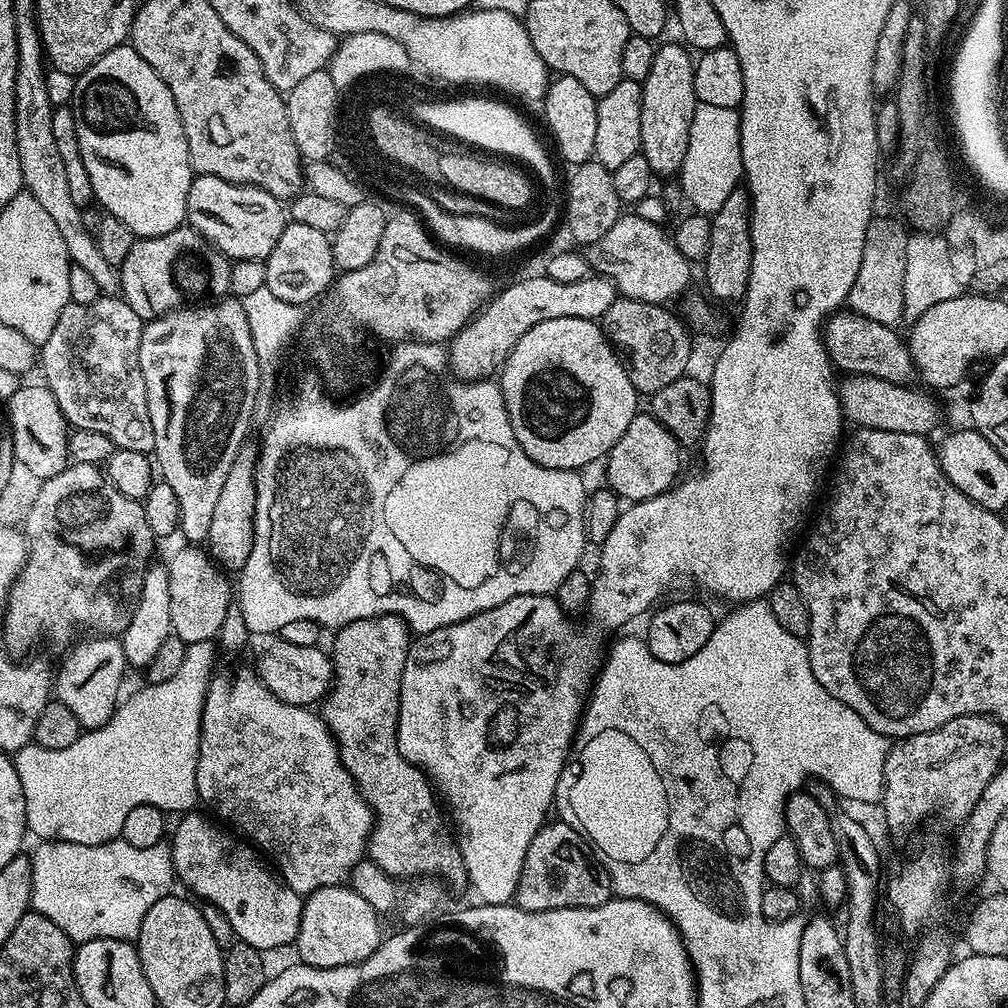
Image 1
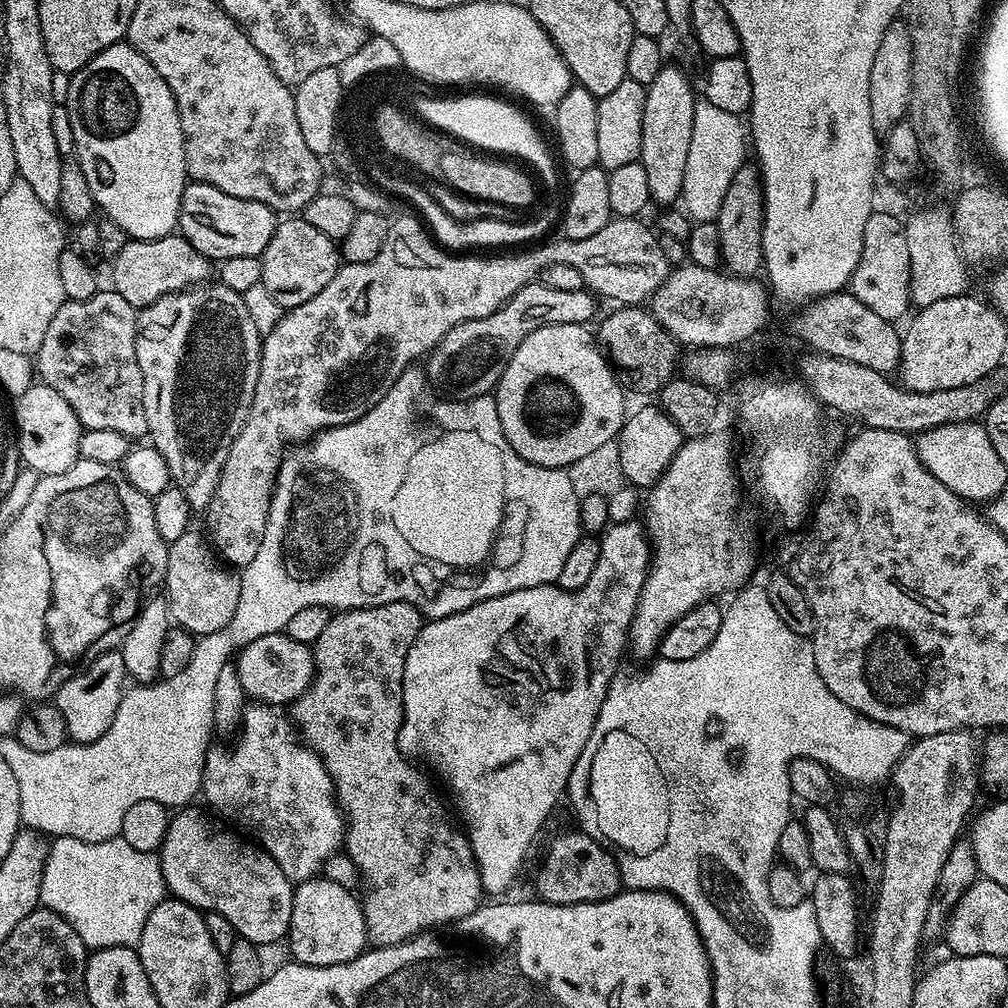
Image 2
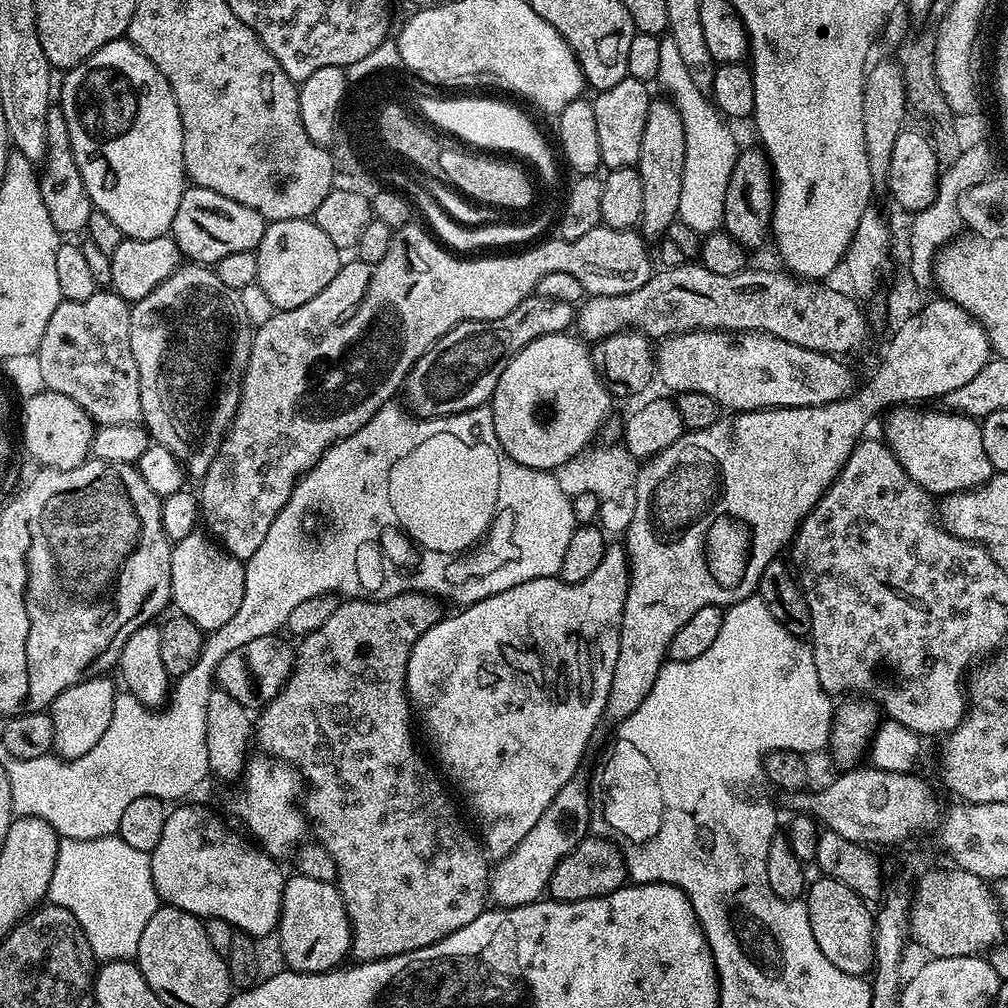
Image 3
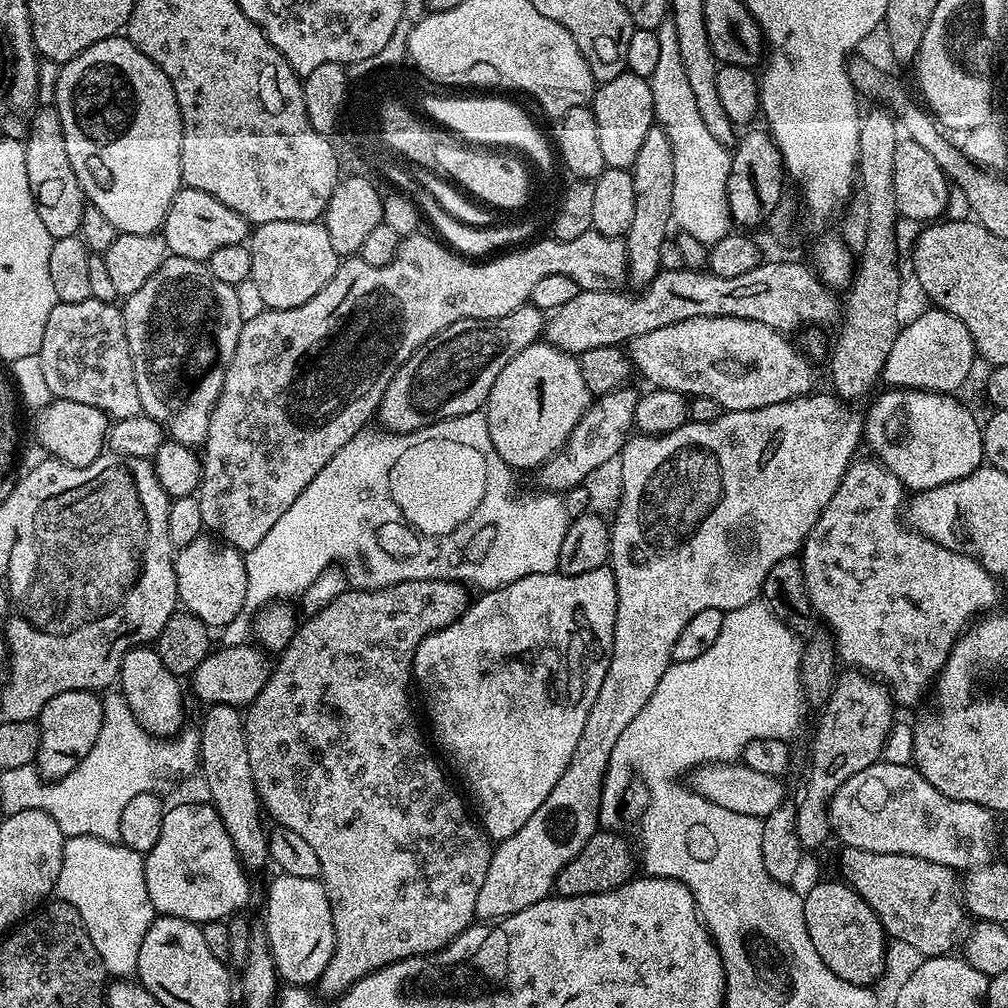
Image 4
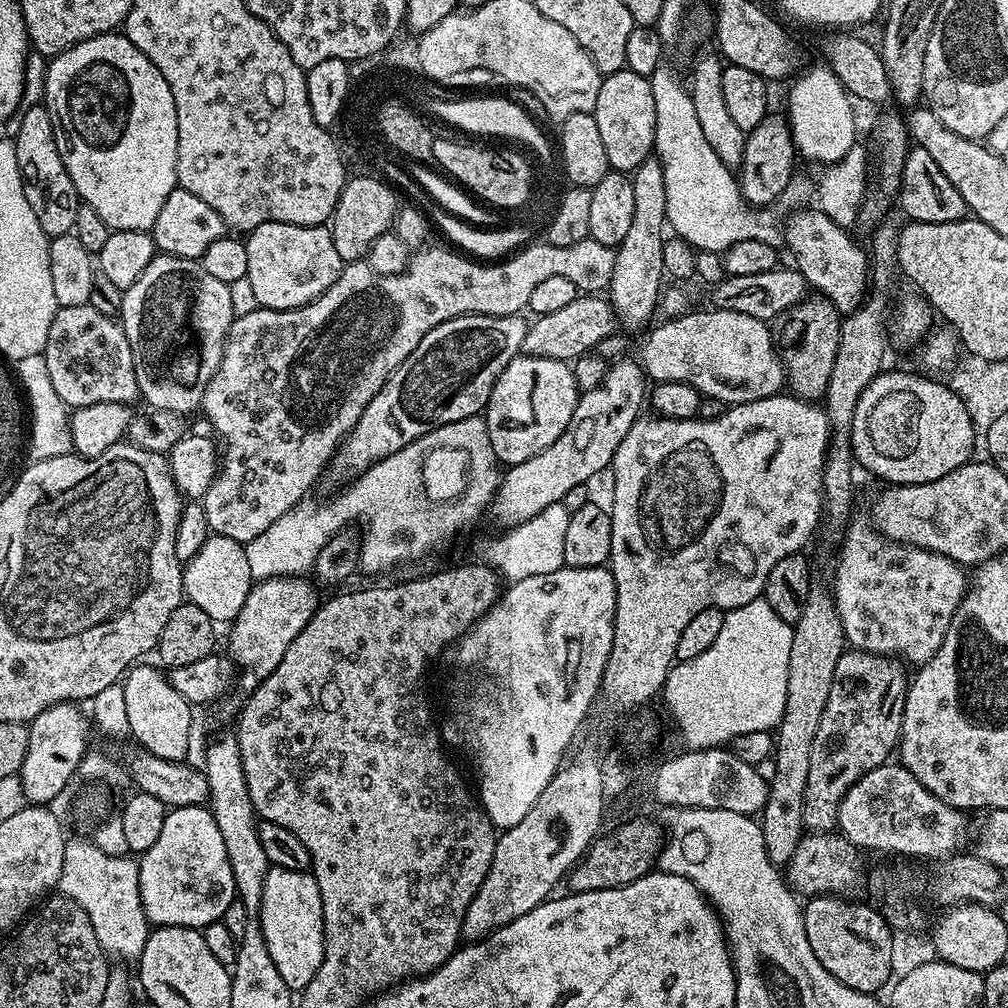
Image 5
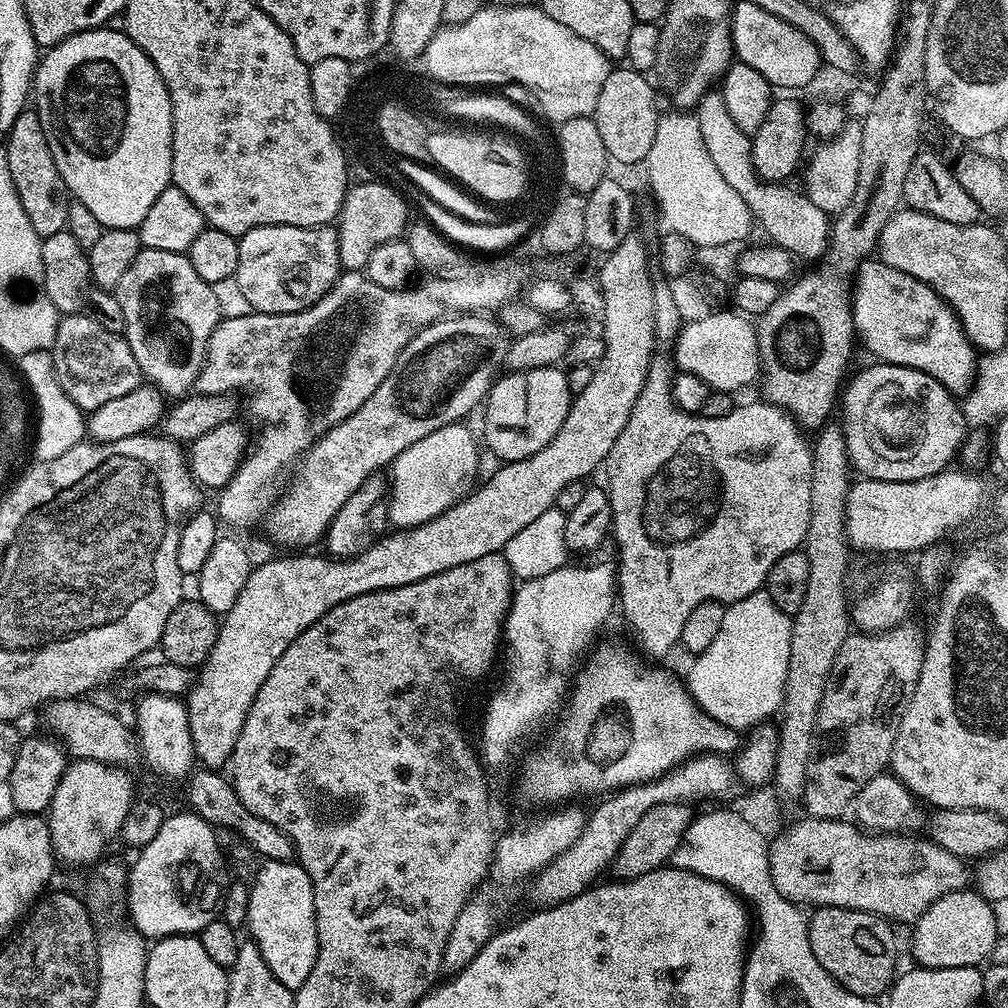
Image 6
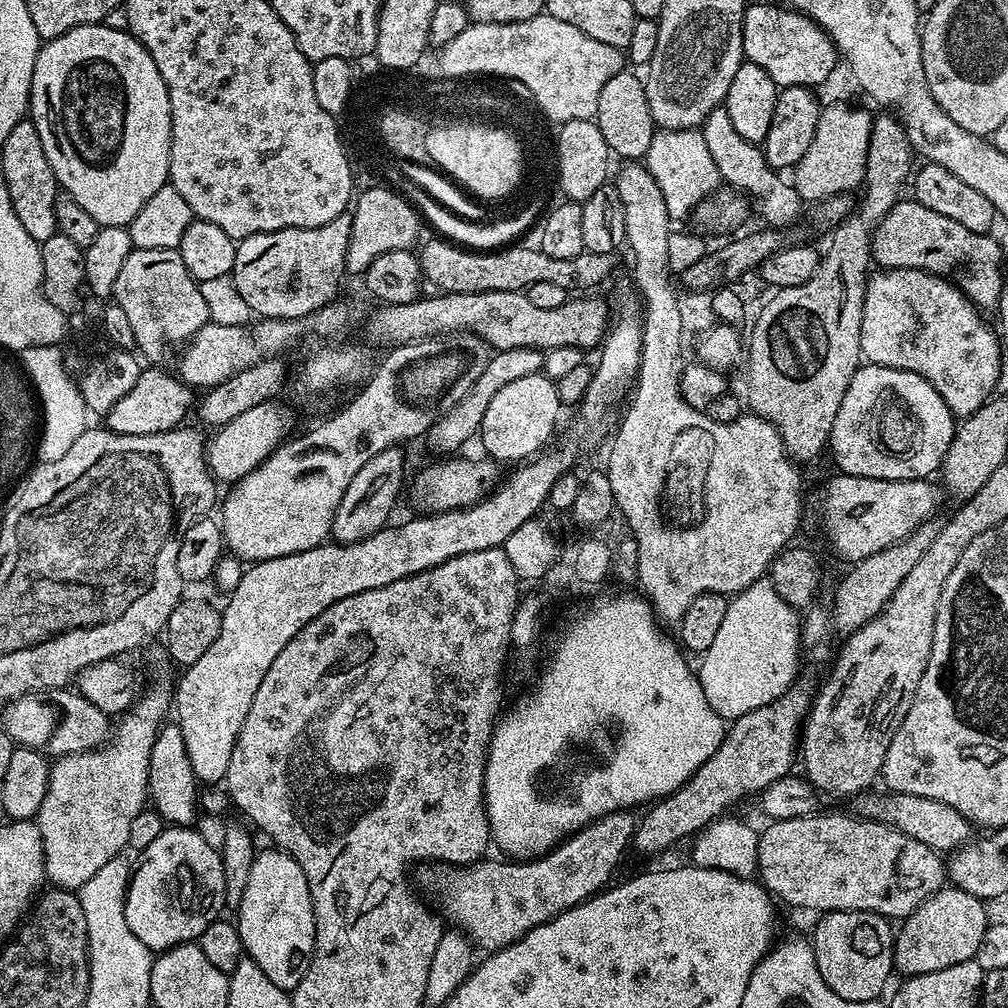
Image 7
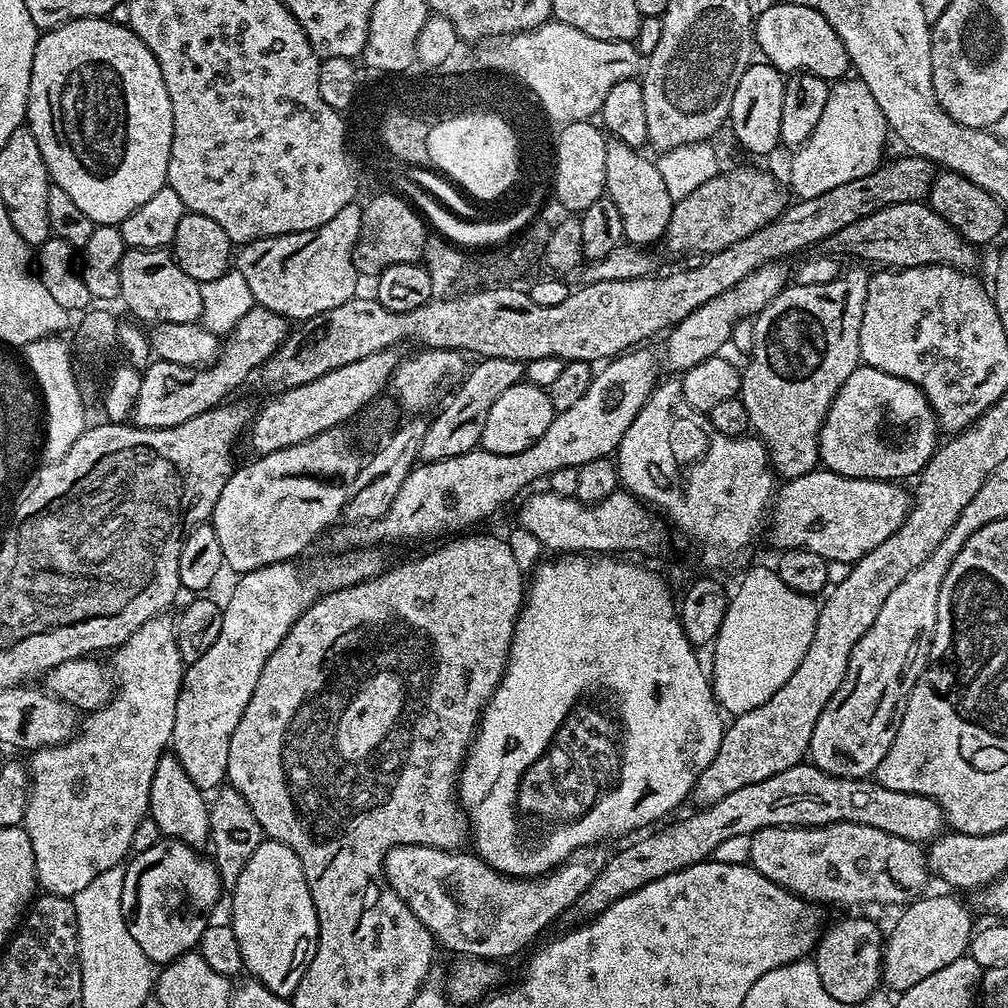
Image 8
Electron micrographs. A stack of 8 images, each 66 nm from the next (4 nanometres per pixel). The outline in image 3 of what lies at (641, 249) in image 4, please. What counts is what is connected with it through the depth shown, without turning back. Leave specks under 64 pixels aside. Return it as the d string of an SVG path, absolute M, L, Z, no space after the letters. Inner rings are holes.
M667 98L653 99L648 105L646 130L642 130L642 154L638 154L635 167L642 178L642 218L638 228L645 237L663 237L679 217L685 154L686 136L676 105Z

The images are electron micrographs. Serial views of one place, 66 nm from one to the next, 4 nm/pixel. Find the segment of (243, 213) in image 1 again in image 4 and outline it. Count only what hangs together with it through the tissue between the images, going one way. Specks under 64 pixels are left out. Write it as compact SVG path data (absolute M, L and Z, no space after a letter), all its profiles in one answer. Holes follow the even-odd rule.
M181 187L174 194L174 202L170 202L162 235L171 255L206 262L210 254L214 254L214 250L219 250L222 246L245 243L250 236L250 225L242 218L242 214L230 210L230 206L222 206L218 198L202 190Z

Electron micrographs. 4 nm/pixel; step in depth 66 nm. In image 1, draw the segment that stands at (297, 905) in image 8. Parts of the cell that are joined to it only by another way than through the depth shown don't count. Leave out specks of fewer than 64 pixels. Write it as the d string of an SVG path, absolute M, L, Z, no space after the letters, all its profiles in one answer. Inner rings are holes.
M344 884L322 886L303 897L302 922L294 941L299 963L315 968L337 968L343 964L360 964L380 946L381 917L374 906Z

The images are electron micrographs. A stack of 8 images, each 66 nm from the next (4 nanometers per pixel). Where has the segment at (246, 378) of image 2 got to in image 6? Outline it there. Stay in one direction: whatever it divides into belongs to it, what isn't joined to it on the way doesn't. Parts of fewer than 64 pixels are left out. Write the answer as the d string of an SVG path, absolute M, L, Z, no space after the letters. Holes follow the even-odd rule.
M141 247L138 258L130 262L130 270L122 274L118 297L125 315L122 335L130 350L134 350L134 362L138 362L141 377L165 397L183 398L189 395L195 389L196 379L204 365L210 334L222 319L215 287L194 271L185 253Z

